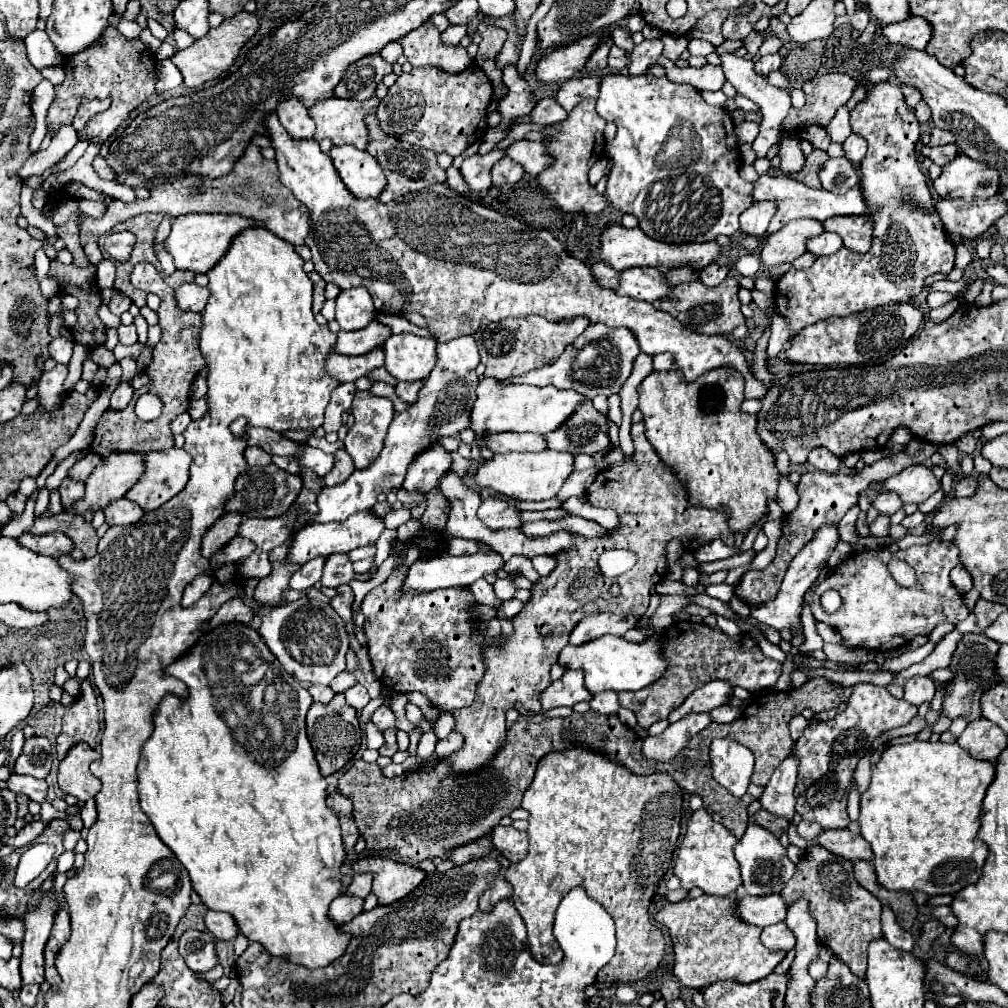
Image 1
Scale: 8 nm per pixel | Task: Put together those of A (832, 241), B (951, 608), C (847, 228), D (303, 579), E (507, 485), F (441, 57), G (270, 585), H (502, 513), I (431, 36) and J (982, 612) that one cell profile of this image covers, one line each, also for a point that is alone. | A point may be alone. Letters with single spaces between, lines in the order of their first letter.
A
B
C
D
E
F I
G
H
J

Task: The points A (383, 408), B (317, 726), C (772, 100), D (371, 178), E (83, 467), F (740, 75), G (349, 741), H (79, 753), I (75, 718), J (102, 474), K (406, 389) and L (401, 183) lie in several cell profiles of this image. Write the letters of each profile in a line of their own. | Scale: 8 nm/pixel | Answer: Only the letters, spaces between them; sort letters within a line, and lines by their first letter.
A
B G
C F
D
E
H
I
J
K
L

